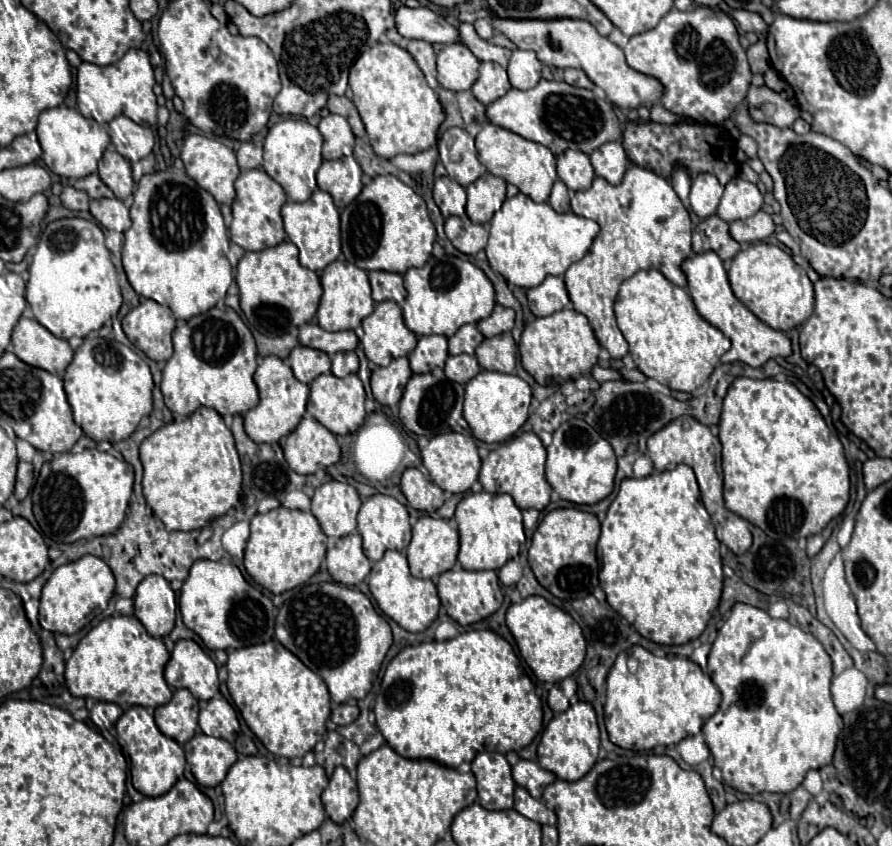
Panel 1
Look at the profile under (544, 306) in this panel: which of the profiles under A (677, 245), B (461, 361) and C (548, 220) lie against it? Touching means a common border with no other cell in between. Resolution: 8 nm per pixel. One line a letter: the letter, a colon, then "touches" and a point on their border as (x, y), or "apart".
A: touches (567, 291)
B: apart
C: touches (544, 279)

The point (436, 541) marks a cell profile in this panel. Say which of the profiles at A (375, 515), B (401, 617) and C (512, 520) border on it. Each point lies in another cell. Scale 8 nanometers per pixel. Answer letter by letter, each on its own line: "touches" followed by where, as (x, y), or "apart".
A: touches (410, 539)
B: touches (412, 574)
C: touches (459, 541)

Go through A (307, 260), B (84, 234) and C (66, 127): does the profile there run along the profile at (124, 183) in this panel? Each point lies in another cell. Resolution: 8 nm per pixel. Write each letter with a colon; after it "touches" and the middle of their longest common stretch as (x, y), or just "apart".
A: apart
B: apart
C: touches (100, 159)

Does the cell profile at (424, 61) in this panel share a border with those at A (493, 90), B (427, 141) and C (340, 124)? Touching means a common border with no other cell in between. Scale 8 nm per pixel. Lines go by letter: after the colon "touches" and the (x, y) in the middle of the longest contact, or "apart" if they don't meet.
A: apart
B: touches (419, 67)
C: apart

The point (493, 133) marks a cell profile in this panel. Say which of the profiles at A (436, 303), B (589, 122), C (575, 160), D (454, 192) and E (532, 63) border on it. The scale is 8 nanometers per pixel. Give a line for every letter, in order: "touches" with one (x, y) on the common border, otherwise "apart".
A: apart
B: touches (523, 137)
C: touches (555, 167)
D: apart
E: apart

